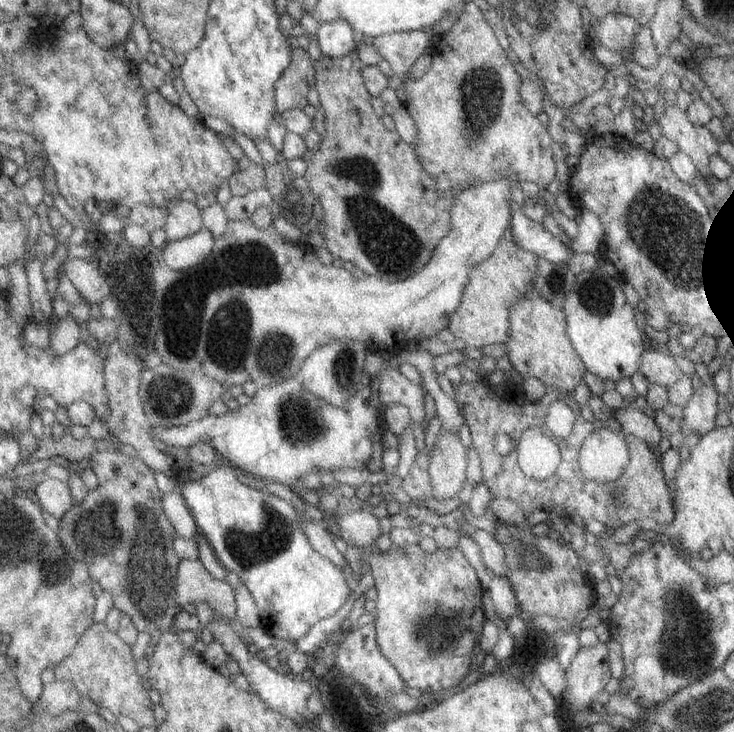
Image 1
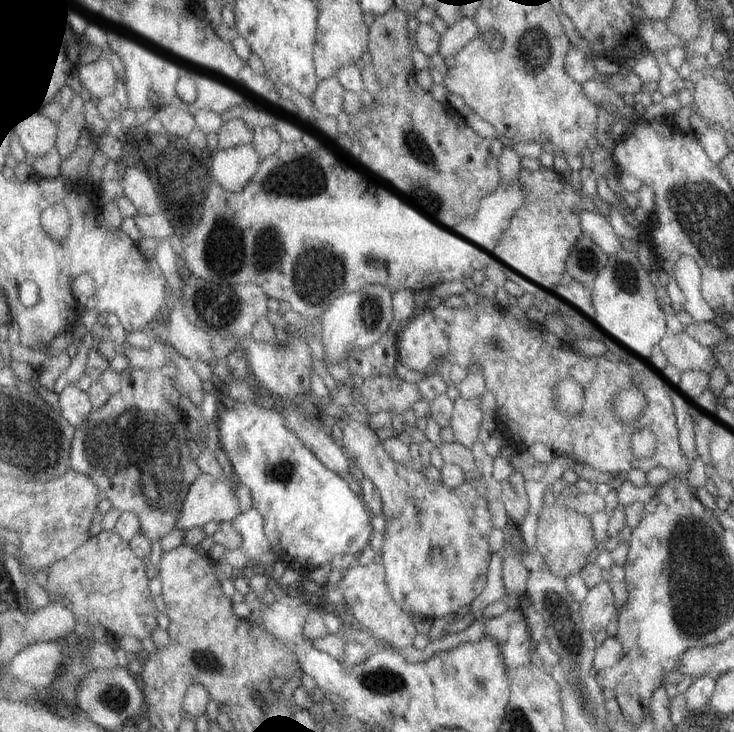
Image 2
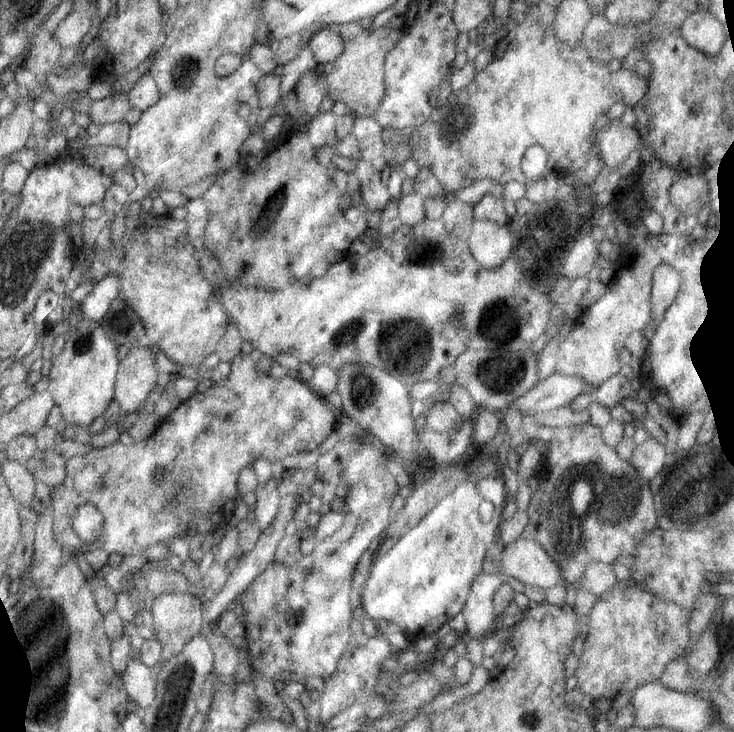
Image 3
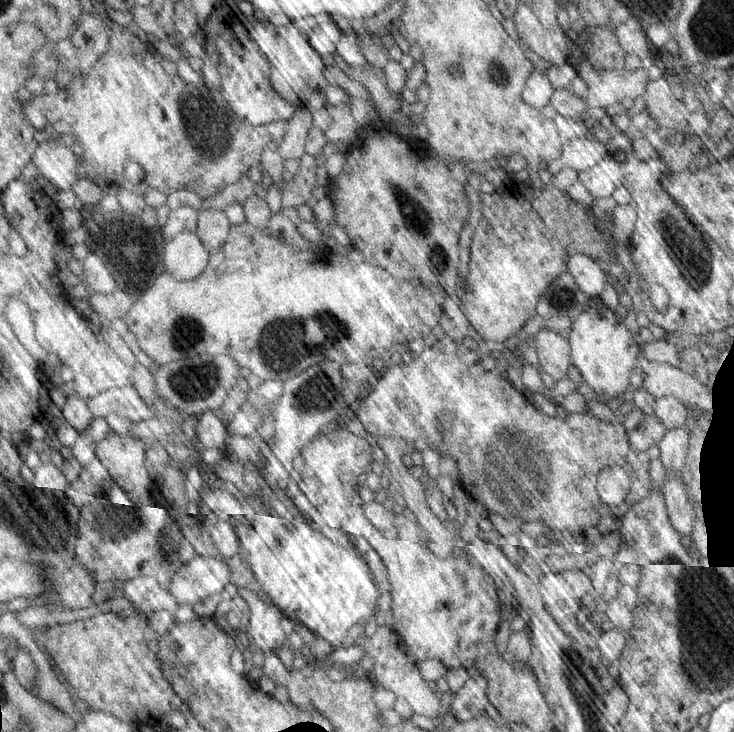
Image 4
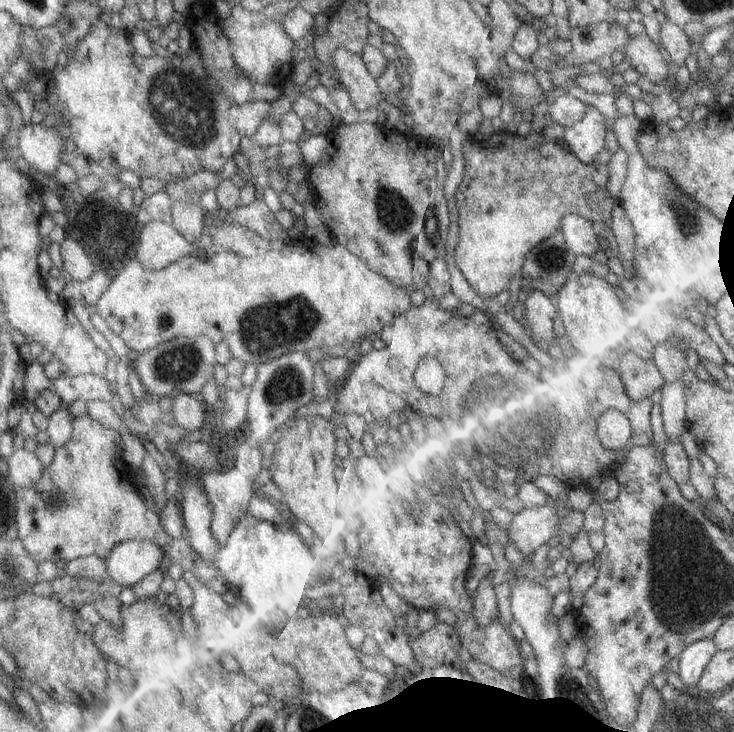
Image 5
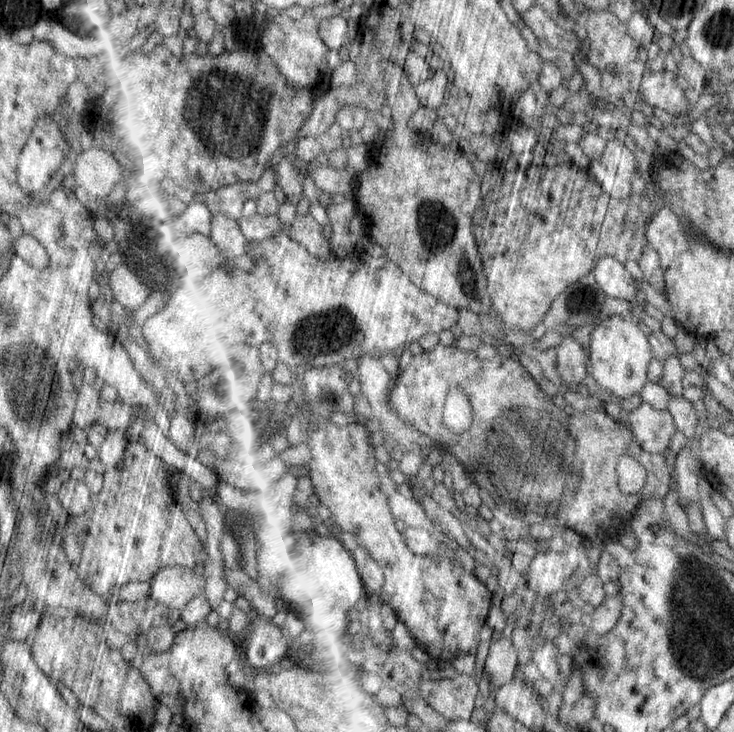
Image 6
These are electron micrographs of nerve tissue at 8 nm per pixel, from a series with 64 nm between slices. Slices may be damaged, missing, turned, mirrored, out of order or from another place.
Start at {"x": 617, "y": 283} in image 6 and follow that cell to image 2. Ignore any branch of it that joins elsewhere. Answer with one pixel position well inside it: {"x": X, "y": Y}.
{"x": 595, "y": 226}

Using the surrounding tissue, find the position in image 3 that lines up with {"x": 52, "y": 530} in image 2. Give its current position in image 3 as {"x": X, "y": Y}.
{"x": 678, "y": 579}

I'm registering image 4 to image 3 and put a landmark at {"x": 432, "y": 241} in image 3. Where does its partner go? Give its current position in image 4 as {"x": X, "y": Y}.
{"x": 240, "y": 242}

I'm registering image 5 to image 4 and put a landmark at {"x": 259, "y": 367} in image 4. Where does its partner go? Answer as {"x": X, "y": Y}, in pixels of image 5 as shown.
{"x": 231, "y": 352}

